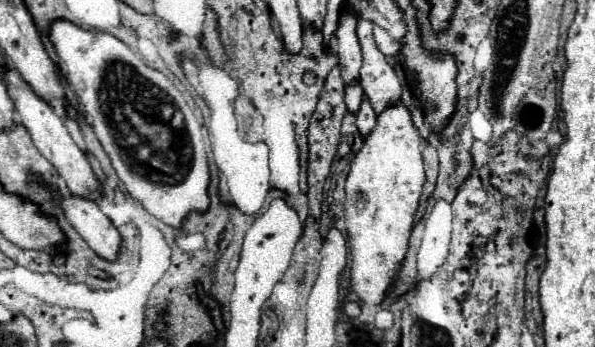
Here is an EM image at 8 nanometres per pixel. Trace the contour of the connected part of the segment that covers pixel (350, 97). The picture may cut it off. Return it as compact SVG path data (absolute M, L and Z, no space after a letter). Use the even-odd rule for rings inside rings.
M355 82L355 86L347 86L347 90L345 90L345 104L347 104L349 112L355 114L359 110L361 96L363 96L363 88L361 88L359 82Z

